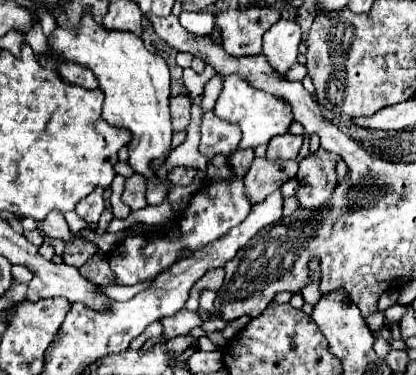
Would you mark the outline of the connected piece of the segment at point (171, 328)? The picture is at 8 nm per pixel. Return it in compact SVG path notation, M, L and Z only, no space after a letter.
M181 308L175 316L161 318L159 322L163 324L163 336L165 338L175 338L175 336L181 336L181 334L189 334L193 328L201 326L203 318L197 310L191 312L187 308Z

